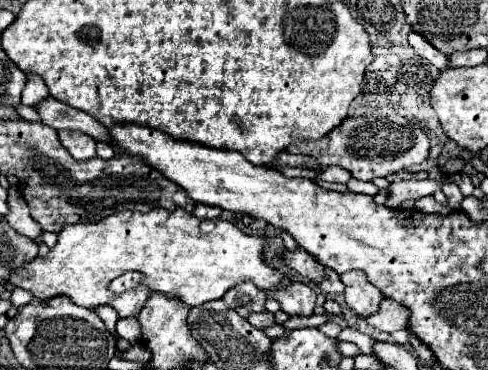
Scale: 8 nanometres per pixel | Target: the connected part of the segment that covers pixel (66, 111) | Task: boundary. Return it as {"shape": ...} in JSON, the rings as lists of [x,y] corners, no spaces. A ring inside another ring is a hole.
{"shape":[[[48,96],[40,104],[36,104],[34,110],[38,112],[40,122],[50,126],[50,128],[80,130],[80,132],[92,136],[98,142],[108,142],[110,144],[108,130],[98,120],[94,120],[90,114],[86,114],[82,110],[76,110],[76,108],[60,102],[60,100],[52,98],[52,96]]]}

